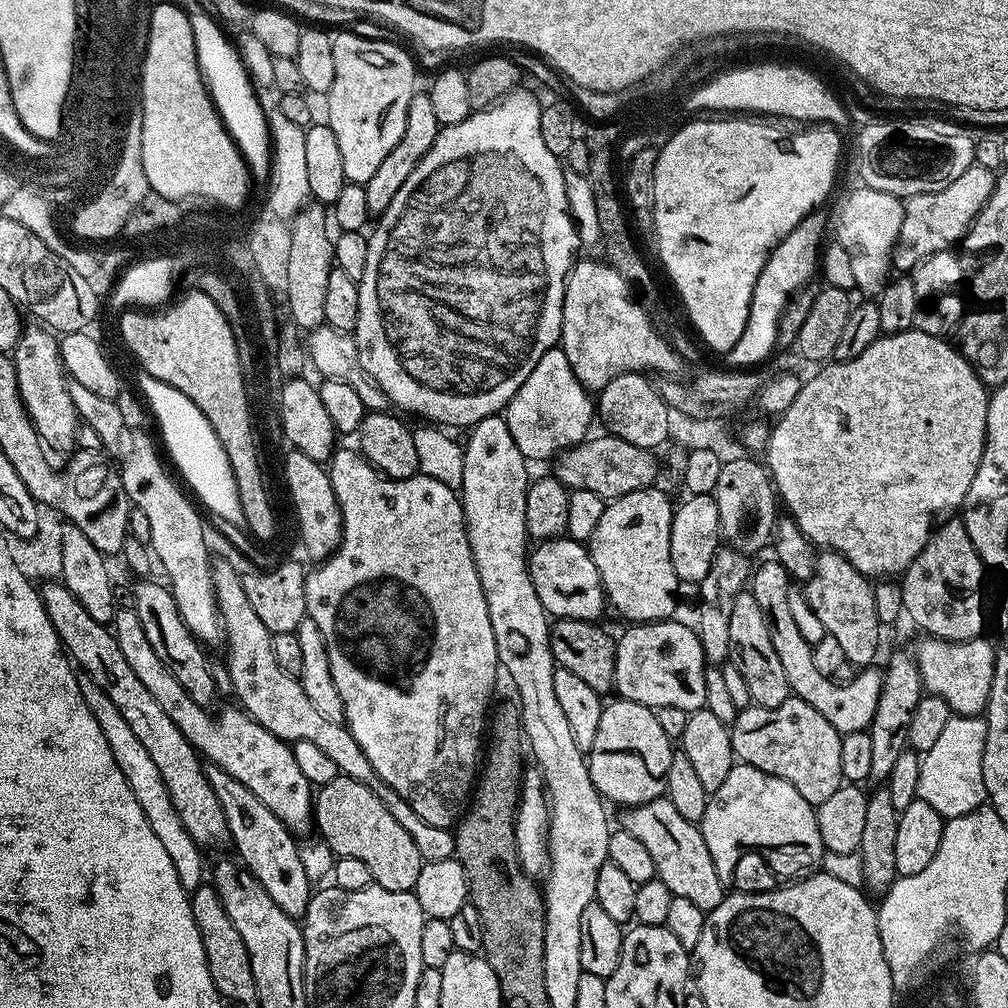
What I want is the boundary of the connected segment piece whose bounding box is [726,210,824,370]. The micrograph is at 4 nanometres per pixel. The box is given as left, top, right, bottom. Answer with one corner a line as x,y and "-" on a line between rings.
817,210
805,216
802,223
785,236
768,256
762,274
758,274
758,282
754,286
754,294
750,302
750,310
746,318
746,330
742,330
742,338
734,342
734,346
726,354
727,367
732,370
748,370
760,366
771,352
777,351
779,319
788,301
813,278
812,271
818,268
818,253
821,251
820,235
824,232
823,211

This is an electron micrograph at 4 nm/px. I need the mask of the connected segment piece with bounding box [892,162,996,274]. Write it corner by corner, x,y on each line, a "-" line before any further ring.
973,162
950,186
926,194
914,194
903,201
902,230
892,254
892,266
897,273
911,273
926,258
939,252
955,249
968,235
968,227
986,206
996,185
993,169
978,166

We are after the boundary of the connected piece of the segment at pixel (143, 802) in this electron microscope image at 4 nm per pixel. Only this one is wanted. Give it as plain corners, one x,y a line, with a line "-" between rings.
81,675
79,677
82,698
98,718
98,726
102,726
102,734
106,734
106,742
110,746
110,754
114,754
114,762
118,762
118,770
122,770
122,778
130,782
130,790
134,790
134,798
138,798
138,806
142,806
142,814
146,814
146,822
150,822
150,830
154,830
158,842
170,854
170,862
174,862
174,871
178,873
178,882
182,882
184,891
191,893
199,888
206,880
206,864
204,868
204,856
202,848
196,844
194,838
186,832
182,819
178,818
178,810
174,810
174,802
170,802
170,794
166,790
166,782
162,782
162,774
158,771
156,763
150,759
150,754
142,742
130,730
126,718
122,718
122,710
102,694
102,690
90,677

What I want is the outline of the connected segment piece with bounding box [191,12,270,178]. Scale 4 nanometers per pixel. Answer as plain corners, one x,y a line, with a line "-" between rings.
206,13
193,15
191,21
192,33
196,39
196,59
200,61
200,71
224,127
236,141
236,147
240,149
251,175
267,177
270,171
270,137
266,112
258,99
258,94
250,94
250,110
257,112
240,112
240,94
234,94
234,54
237,49
231,43
228,45
228,40
220,33
219,26

